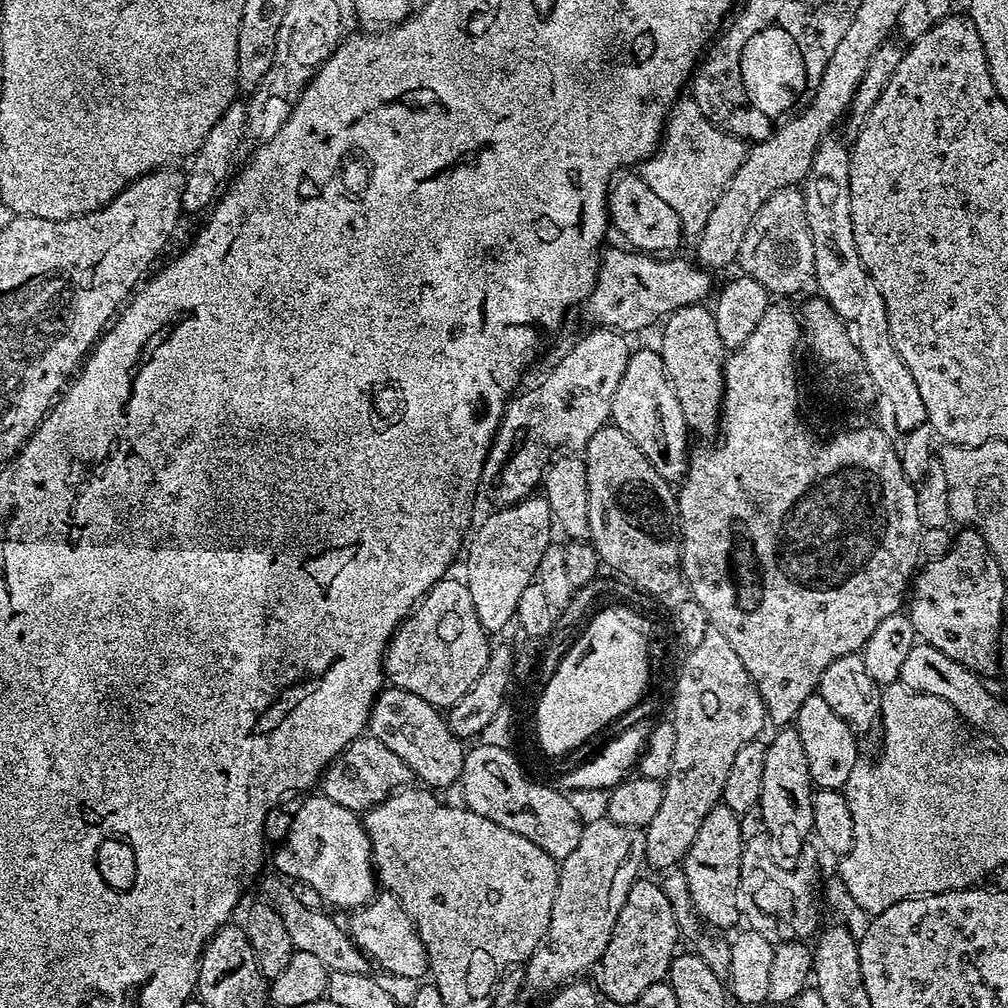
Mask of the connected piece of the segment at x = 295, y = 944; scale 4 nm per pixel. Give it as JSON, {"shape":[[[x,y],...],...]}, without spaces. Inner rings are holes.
{"shape":[[[287,883],[280,884],[272,892],[270,897],[271,903],[278,910],[278,914],[282,918],[282,922],[286,922],[286,932],[290,934],[290,942],[293,949],[297,952],[305,952],[306,954],[314,954],[322,962],[322,966],[326,966],[329,972],[342,972],[348,974],[358,974],[359,972],[368,972],[370,961],[365,956],[364,951],[352,941],[351,935],[347,927],[335,924],[330,917],[327,916],[327,911],[318,908],[308,908],[304,903],[298,902],[298,898],[294,898],[291,887]]]}

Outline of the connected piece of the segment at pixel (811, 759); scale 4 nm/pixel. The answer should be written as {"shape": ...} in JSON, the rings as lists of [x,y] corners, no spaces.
{"shape":[[[818,694],[810,695],[798,710],[794,727],[798,738],[802,738],[802,751],[806,753],[806,766],[816,788],[843,789],[850,770],[854,770],[858,753],[856,753],[857,733]]]}

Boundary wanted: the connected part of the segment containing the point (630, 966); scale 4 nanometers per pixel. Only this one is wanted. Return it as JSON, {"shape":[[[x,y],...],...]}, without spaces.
{"shape":[[[637,878],[626,894],[622,910],[614,922],[614,930],[598,965],[599,989],[609,1000],[622,1006],[632,1006],[650,986],[667,981],[672,957],[677,955],[676,940],[681,939],[680,927],[674,918],[670,898],[655,879]]]}

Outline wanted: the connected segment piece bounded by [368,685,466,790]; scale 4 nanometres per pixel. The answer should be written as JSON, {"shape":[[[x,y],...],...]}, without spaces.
{"shape":[[[392,685],[377,693],[369,716],[369,733],[398,755],[423,785],[434,790],[459,781],[463,770],[465,745],[453,734],[443,713],[412,691]]]}

